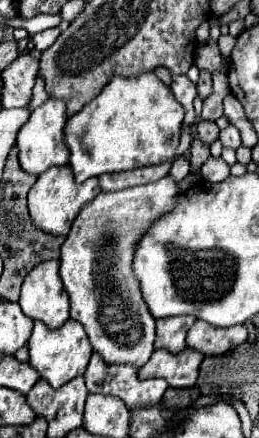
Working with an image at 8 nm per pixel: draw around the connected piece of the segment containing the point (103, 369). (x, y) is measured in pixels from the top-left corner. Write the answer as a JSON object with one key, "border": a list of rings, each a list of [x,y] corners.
{"border":[[[93,352],[85,370],[85,384],[91,394],[105,394],[121,398],[129,410],[157,406],[167,390],[165,380],[137,380],[137,368],[129,364],[105,364],[103,358]]]}

